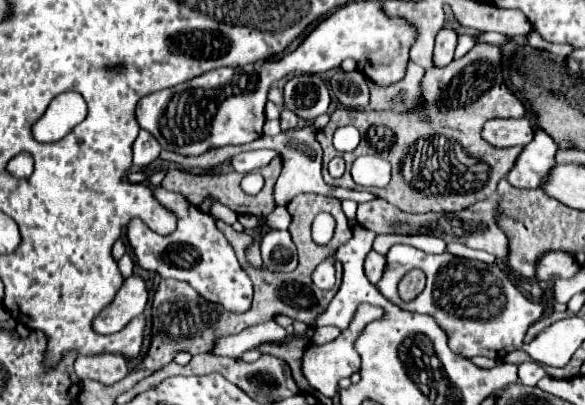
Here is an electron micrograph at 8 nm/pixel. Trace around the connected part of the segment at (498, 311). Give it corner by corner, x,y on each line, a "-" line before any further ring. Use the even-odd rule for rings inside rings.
393,245
385,259
387,265
383,277
377,283
379,291
395,305
401,305
401,309
437,317
437,323
449,333
449,349
461,357
471,359
475,355
487,355
489,351
495,351
497,357
501,357
509,351
523,349
527,329
545,311
541,301
527,299
521,291
517,291
497,265
461,259
447,251
441,255
429,255
411,245
-
411,269
421,269
427,277
427,285
417,299
405,303
399,299
397,283

